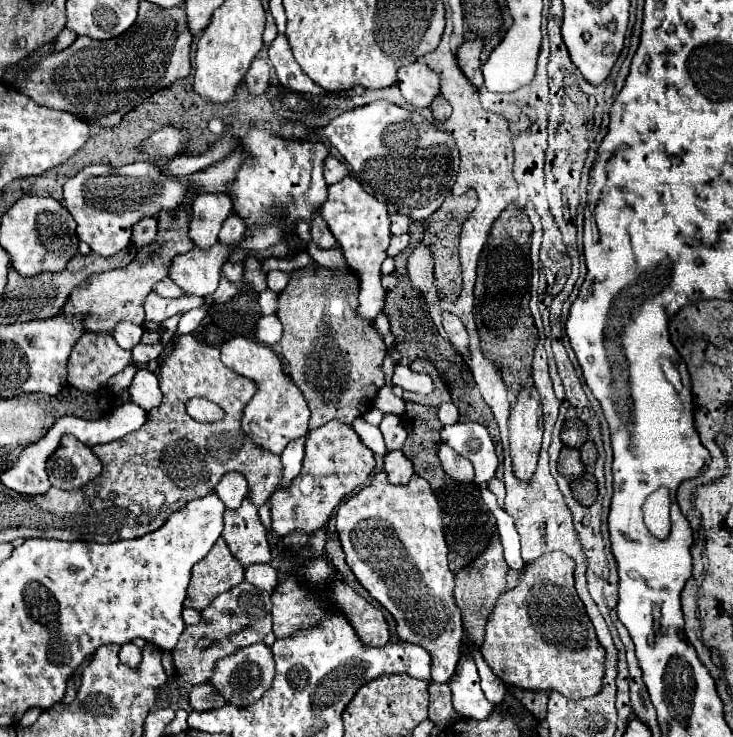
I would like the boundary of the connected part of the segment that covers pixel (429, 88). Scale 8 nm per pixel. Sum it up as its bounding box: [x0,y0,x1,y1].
[397,61,439,107]

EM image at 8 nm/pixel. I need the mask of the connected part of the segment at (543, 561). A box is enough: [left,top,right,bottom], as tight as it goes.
[481,553,605,699]

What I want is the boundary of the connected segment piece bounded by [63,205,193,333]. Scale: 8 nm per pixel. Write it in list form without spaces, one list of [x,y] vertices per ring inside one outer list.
[[[179,205],[175,213],[163,211],[159,215],[155,243],[143,247],[127,267],[113,269],[101,275],[91,275],[71,293],[71,299],[67,301],[63,313],[79,311],[87,315],[87,331],[95,333],[111,333],[117,321],[131,321],[135,325],[141,325],[145,321],[143,301],[151,291],[151,287],[167,275],[171,259],[175,255],[183,255],[185,251],[193,249],[193,241],[189,239],[189,219],[191,219],[191,209],[185,205]]]

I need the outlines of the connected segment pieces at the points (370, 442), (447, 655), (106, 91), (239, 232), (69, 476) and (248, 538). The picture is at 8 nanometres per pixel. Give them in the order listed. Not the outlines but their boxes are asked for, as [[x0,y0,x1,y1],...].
[[353,417,387,455],[337,471,463,683],[13,1,191,127],[219,211,247,261],[47,435,101,489],[223,497,273,567]]

